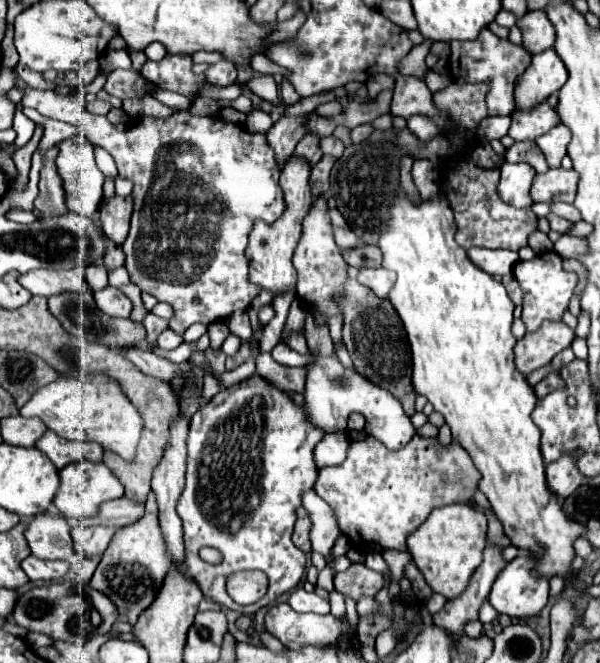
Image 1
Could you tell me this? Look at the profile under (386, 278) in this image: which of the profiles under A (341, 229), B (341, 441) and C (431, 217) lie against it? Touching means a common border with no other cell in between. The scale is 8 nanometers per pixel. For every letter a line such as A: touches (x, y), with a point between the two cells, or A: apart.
A: apart
B: apart
C: touches (395, 279)

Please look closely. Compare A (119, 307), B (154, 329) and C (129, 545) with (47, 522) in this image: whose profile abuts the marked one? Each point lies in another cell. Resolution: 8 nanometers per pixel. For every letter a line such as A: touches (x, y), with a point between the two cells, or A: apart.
A: apart
B: apart
C: apart

